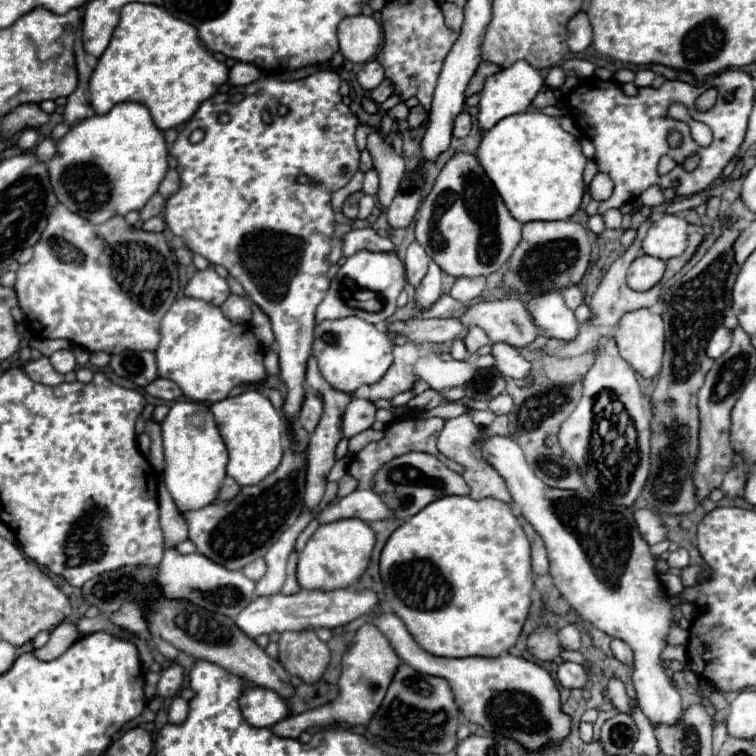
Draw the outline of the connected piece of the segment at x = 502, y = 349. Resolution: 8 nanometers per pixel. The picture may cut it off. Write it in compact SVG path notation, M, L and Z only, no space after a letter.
M495 343L491 351L497 359L495 367L511 379L527 379L531 375L531 363L519 355L519 351L507 343Z

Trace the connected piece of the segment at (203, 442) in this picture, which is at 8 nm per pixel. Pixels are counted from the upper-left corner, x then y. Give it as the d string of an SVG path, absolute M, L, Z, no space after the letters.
M177 401L169 409L161 423L163 449L165 449L165 485L175 505L181 511L193 511L215 501L221 481L225 479L227 449L217 431L217 423L207 403L199 401Z

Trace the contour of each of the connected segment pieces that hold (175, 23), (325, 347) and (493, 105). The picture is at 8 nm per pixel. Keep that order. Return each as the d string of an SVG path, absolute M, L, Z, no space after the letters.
M127 3L121 9L121 21L113 31L111 43L105 49L105 53L99 57L99 63L91 75L89 99L95 113L107 113L111 111L111 107L123 101L143 103L149 109L155 125L161 131L165 131L189 121L191 115L199 109L199 105L211 95L215 95L219 87L227 83L227 79L229 79L229 67L217 61L215 55L201 45L197 29L191 23L173 17L162 6Z
M353 315L335 321L321 321L315 327L313 355L319 363L321 375L337 391L355 393L355 389L361 385L377 383L385 375L387 367L391 365L393 359L391 349L393 343L381 327L371 325Z
M517 61L515 65L511 65L509 69L503 69L495 75L491 75L481 91L481 101L479 101L479 115L477 115L477 125L481 127L481 131L489 131L497 121L501 121L503 117L515 115L515 113L523 113L527 111L527 107L531 105L533 97L537 95L537 91L543 85L543 77L541 73L531 67L527 61Z

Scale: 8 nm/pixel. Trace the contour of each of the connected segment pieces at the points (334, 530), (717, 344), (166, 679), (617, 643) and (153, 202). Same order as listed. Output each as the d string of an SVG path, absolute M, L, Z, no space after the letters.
M357 517L339 519L333 523L321 523L307 541L305 549L299 553L299 563L297 563L299 585L303 589L323 587L323 591L331 591L331 587L353 585L367 569L373 545L375 545L373 529Z
M719 327L711 339L709 339L709 345L707 345L707 355L711 359L719 359L729 347L731 347L731 341L733 341L733 335L731 335L731 329L727 327Z
M171 665L169 669L165 669L161 673L161 679L157 683L157 695L159 697L175 697L181 689L181 681L183 681L183 669L181 665Z
M613 639L611 641L611 651L613 651L613 657L619 659L621 663L625 665L633 665L633 651L627 643L623 643L621 639Z
M155 193L155 195L147 201L147 205L141 209L141 219L147 221L147 219L151 219L151 217L155 217L155 215L161 215L161 213L163 213L163 207L165 207L165 197L163 197L161 193Z

